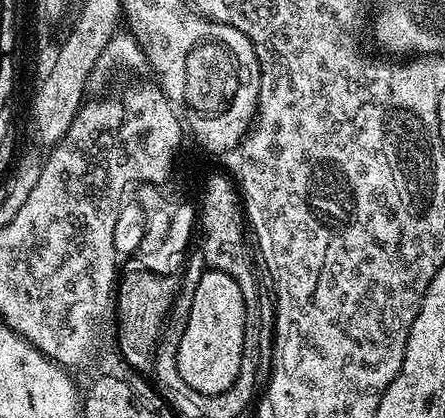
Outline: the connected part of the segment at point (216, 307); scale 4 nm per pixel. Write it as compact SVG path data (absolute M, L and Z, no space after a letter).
M207 269L193 291L189 319L181 345L177 347L177 371L189 387L201 395L229 391L241 369L241 351L245 341L245 299L241 287L229 275Z

